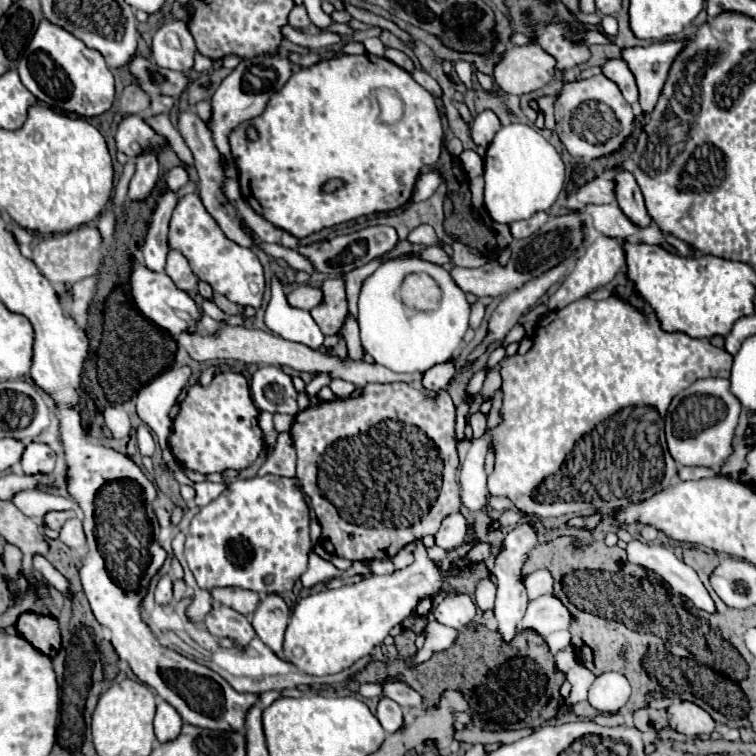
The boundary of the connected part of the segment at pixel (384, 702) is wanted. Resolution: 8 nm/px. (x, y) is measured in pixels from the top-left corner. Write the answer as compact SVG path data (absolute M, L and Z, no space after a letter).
M382 698L380 704L378 704L378 712L376 712L382 728L388 732L388 734L394 734L398 732L402 726L404 726L404 714L402 714L402 708L390 700L390 698Z

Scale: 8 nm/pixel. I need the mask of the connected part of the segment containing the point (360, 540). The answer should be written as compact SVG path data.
M402 382L366 384L360 396L320 402L300 410L294 416L290 434L298 456L296 476L312 500L312 508L322 526L320 546L328 554L348 560L394 558L406 544L434 534L440 528L440 522L462 506L456 480L458 454L454 436L454 404L448 390L430 396L424 390L416 390Z

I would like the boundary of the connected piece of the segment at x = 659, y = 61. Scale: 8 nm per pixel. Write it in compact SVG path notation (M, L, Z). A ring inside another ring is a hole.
M654 42L654 46L644 48L626 48L622 50L622 58L628 62L638 90L640 90L640 106L644 114L650 114L650 110L656 106L656 100L660 96L662 84L666 82L670 60L682 50L684 42Z

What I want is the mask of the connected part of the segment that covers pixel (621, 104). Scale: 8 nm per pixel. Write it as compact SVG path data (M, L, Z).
M594 76L582 82L568 82L556 102L556 134L570 152L570 156L582 156L586 162L600 156L614 154L630 138L634 130L634 112L630 104L618 92L618 86L606 76Z

